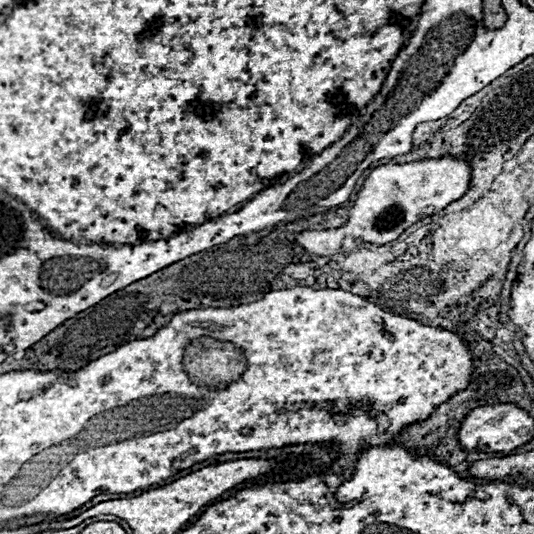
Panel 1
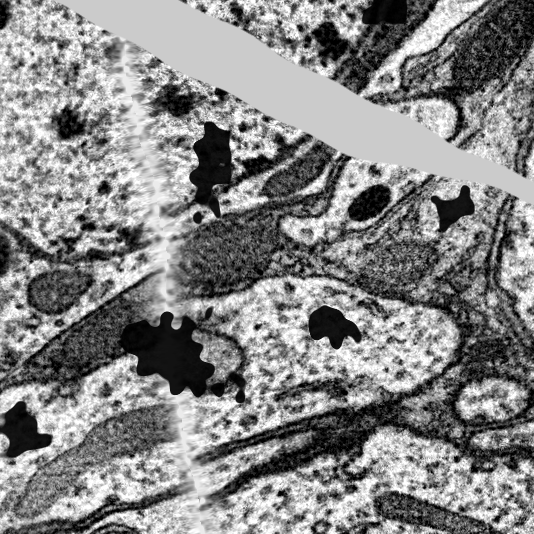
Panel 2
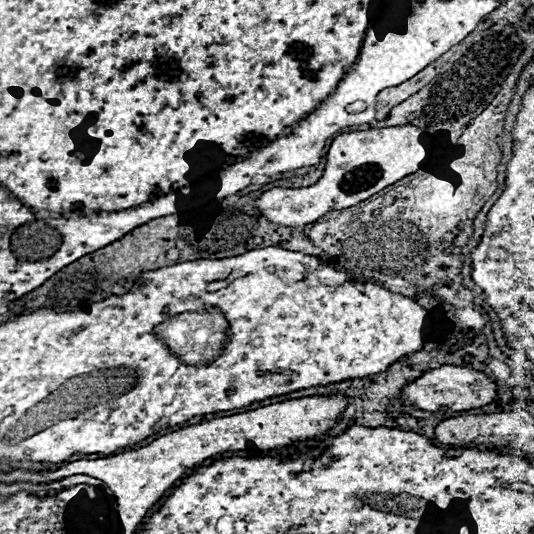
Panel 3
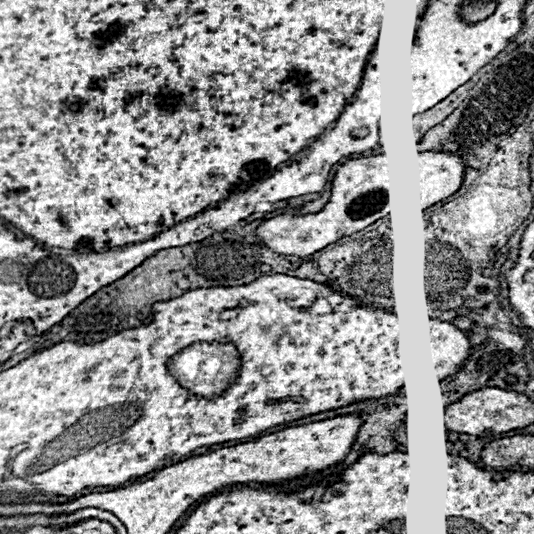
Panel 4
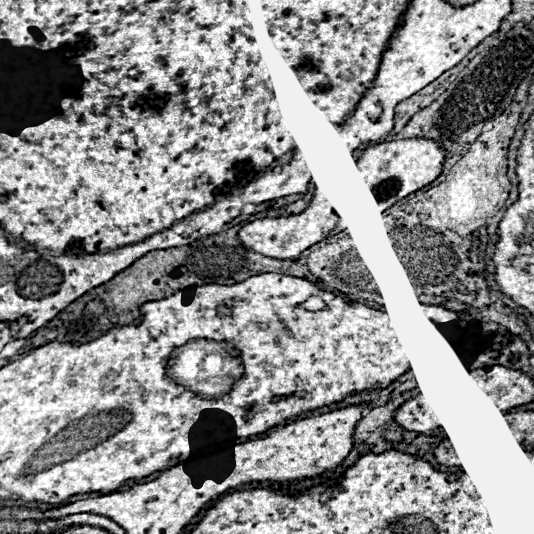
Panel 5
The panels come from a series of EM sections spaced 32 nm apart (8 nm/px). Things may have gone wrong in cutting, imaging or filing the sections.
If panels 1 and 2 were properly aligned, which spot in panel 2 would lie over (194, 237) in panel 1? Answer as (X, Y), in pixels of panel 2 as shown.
(181, 217)

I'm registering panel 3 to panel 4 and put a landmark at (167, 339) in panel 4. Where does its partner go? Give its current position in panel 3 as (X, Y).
(154, 308)

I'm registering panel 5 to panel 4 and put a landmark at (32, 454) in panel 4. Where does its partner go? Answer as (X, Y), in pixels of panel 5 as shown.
(15, 463)

